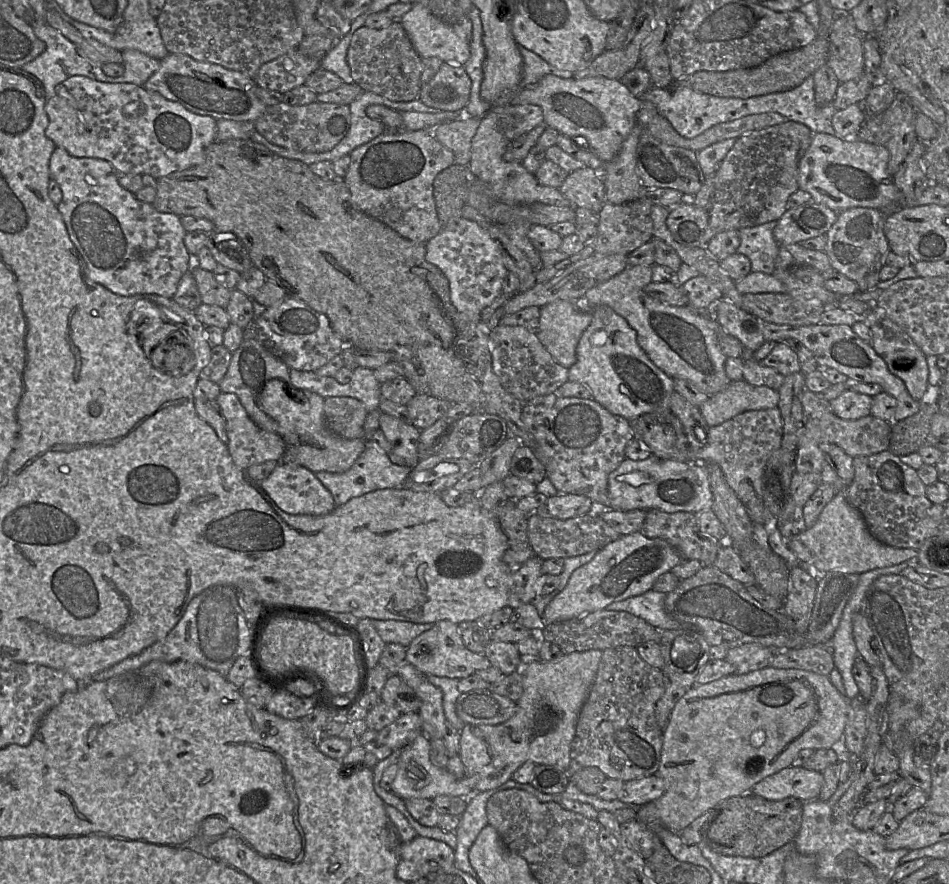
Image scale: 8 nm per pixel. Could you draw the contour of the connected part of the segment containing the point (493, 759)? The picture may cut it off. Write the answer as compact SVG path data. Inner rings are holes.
M588 650L565 654L552 661L524 660L521 665L524 691L517 701L516 713L506 722L497 725L465 724L460 731L459 756L466 768L466 776L475 780L477 793L500 787L512 779L513 773L526 761L555 766L563 771L568 769L578 717L595 681L602 654L601 650Z

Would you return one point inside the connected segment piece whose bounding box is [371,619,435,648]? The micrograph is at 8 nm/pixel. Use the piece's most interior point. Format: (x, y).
(391, 631)

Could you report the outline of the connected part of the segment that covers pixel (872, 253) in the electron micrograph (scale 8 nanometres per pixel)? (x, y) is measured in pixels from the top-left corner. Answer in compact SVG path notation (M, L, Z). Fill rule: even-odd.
M853 207L838 212L835 223L825 234L827 242L824 252L827 254L831 267L853 280L860 292L875 288L880 279L881 268L886 265L885 258L890 251L884 234L883 211L874 208Z

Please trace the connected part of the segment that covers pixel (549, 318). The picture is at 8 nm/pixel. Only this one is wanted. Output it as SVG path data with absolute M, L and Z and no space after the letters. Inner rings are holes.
M557 300L541 308L535 331L544 348L565 368L577 360L576 348L593 316L579 308L580 302Z

